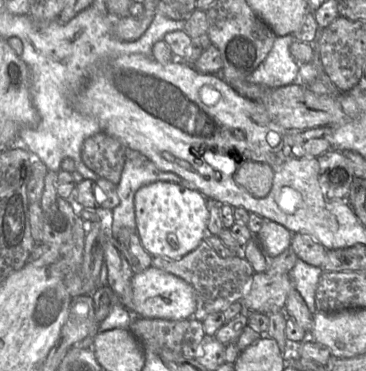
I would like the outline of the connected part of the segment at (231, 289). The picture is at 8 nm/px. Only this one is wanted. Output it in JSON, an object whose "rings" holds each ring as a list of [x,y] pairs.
{"rings":[[[205,240],[180,259],[153,257],[151,267],[171,273],[193,287],[196,300],[193,318],[198,321],[203,321],[210,313],[222,312],[233,302],[241,301],[251,276],[255,273],[242,253],[235,257],[222,258]]]}

